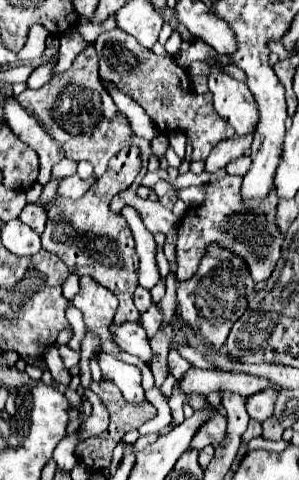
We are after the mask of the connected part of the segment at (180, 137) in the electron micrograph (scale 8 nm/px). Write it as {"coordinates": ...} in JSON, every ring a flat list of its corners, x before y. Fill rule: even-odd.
{"coordinates":[[172,132,169,137,169,143,174,149,175,153,181,158,184,159,186,151,186,142,187,138,182,132]]}

